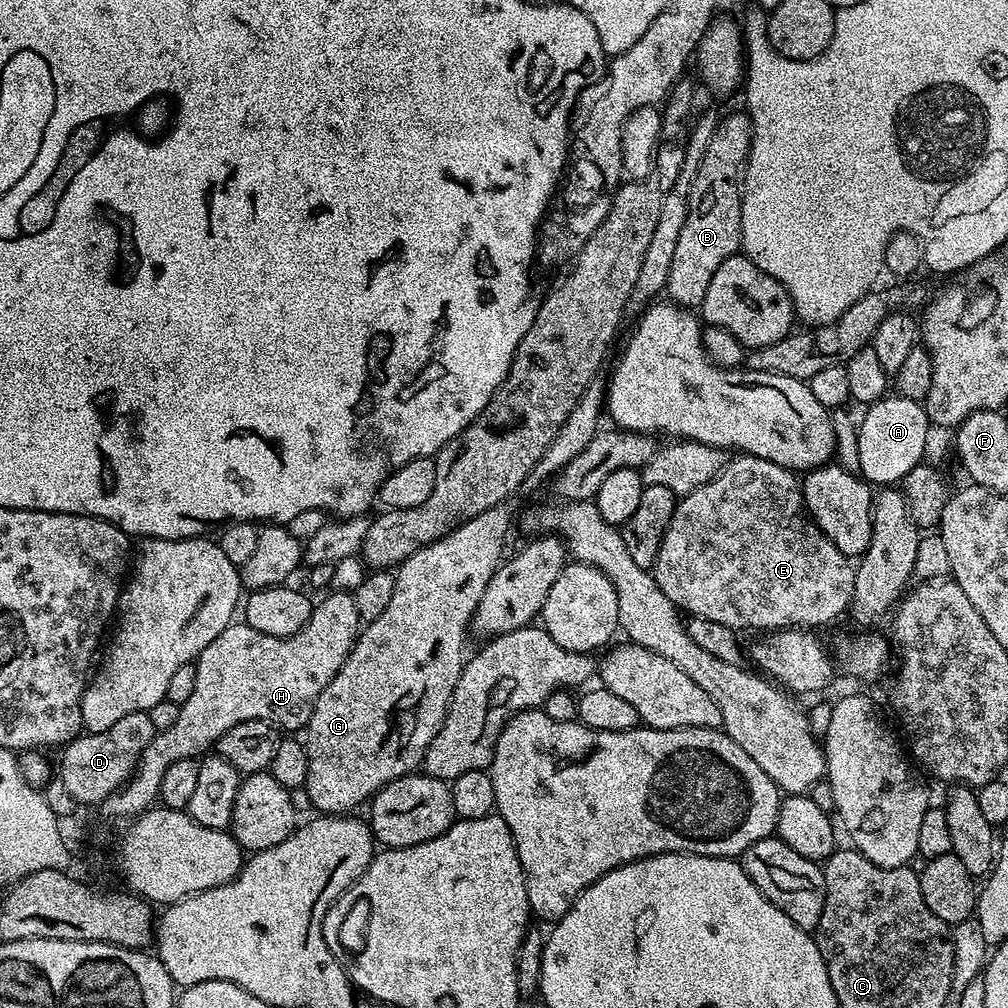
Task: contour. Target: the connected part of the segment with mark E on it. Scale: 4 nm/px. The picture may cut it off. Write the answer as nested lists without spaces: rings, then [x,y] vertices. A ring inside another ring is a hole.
[[[747,454],[737,455],[737,460],[729,459],[723,470],[718,473],[714,478],[710,478],[710,482],[706,482],[702,486],[698,486],[698,490],[693,492],[683,493],[676,501],[676,509],[674,514],[670,518],[670,522],[666,526],[664,531],[664,537],[660,539],[660,549],[656,552],[656,563],[654,565],[654,575],[658,586],[662,590],[662,594],[666,594],[666,598],[670,598],[670,602],[676,605],[677,609],[681,613],[687,614],[688,616],[701,616],[702,618],[711,618],[714,622],[722,622],[722,626],[730,626],[737,630],[743,630],[743,628],[760,628],[756,630],[779,630],[782,628],[802,628],[805,630],[816,630],[819,629],[819,624],[828,624],[831,620],[836,620],[840,615],[847,613],[849,611],[852,595],[854,594],[854,578],[856,577],[856,569],[854,567],[853,561],[842,554],[842,550],[838,550],[838,546],[834,546],[834,542],[830,542],[830,538],[824,536],[824,531],[822,531],[816,523],[813,522],[812,517],[808,515],[804,506],[804,494],[802,491],[801,481],[798,479],[797,473],[795,471],[778,466],[774,462],[769,460],[763,460],[757,456],[750,456]]]

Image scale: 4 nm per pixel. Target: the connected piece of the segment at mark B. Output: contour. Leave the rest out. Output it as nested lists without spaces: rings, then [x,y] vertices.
[[[743,111],[725,120],[723,117],[717,123],[710,146],[706,146],[706,154],[702,154],[702,166],[698,166],[698,174],[694,174],[694,182],[690,186],[686,220],[669,268],[666,296],[671,303],[689,310],[699,309],[700,303],[706,298],[706,286],[710,286],[710,278],[714,278],[714,270],[718,270],[726,258],[741,251],[740,190],[742,169],[748,163],[751,145],[752,120]]]

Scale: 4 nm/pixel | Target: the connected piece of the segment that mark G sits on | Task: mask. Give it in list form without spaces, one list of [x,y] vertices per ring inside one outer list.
[[[497,506],[478,514],[472,520],[457,526],[453,532],[447,532],[441,540],[435,540],[433,544],[427,544],[426,547],[418,549],[414,555],[406,558],[403,564],[395,569],[394,595],[390,598],[386,610],[382,610],[382,614],[378,614],[378,618],[369,620],[363,625],[362,631],[356,637],[356,644],[352,647],[351,654],[346,658],[346,662],[338,670],[338,674],[334,678],[330,678],[326,690],[322,690],[322,694],[318,694],[316,709],[306,725],[306,733],[308,732],[308,740],[306,739],[308,777],[304,783],[303,791],[308,792],[308,800],[317,808],[315,810],[317,813],[351,813],[356,810],[352,808],[358,807],[359,804],[367,805],[372,797],[376,795],[378,789],[389,784],[391,780],[415,773],[423,765],[424,755],[430,746],[430,742],[434,742],[438,730],[442,730],[442,722],[446,718],[448,707],[452,701],[452,691],[454,686],[458,686],[460,671],[464,669],[466,663],[464,635],[469,635],[472,614],[482,598],[482,590],[486,590],[490,578],[500,567],[502,557],[505,555],[504,535],[508,532],[508,512],[506,509],[507,507]]]

